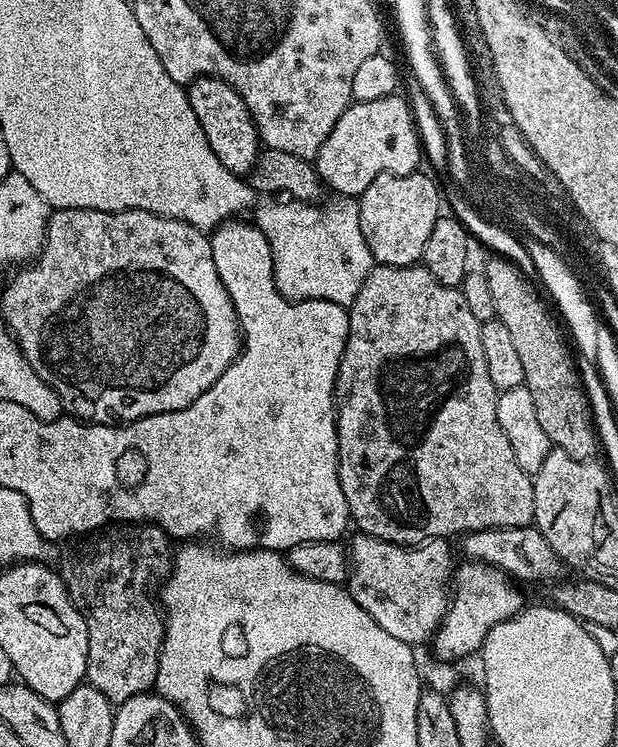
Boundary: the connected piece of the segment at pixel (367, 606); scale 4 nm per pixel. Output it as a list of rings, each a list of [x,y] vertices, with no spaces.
[[[356,534],[352,540],[352,545],[347,545],[348,578],[346,587],[348,593],[386,630],[386,634],[394,634],[402,642],[419,646],[427,645],[436,634],[436,629],[444,621],[446,611],[446,592],[444,596],[444,583],[451,581],[454,576],[454,563],[452,564],[452,548],[447,539],[437,538],[425,540],[424,543],[415,546],[405,546],[403,544],[391,544],[385,540],[379,540],[373,536]]]

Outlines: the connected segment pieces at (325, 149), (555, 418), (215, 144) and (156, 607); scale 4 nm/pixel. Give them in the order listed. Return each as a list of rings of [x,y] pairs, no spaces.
[[[393,94],[386,98],[378,98],[374,102],[353,102],[348,105],[347,110],[338,118],[334,130],[330,130],[330,138],[322,142],[319,154],[316,155],[316,172],[320,175],[321,181],[333,193],[344,198],[359,198],[374,182],[374,178],[383,172],[405,176],[417,171],[419,162],[422,159],[420,136],[416,131],[415,119],[412,117],[411,106],[403,95]]]
[[[488,258],[482,264],[482,271],[486,274],[486,283],[490,286],[490,295],[494,298],[495,319],[506,326],[511,335],[514,346],[522,362],[522,374],[524,375],[524,387],[530,390],[534,397],[534,410],[538,414],[538,423],[542,430],[546,430],[546,438],[550,438],[553,448],[566,450],[570,458],[591,461],[595,452],[598,452],[598,439],[596,430],[596,417],[592,415],[592,402],[588,398],[588,388],[585,377],[580,376],[576,369],[577,357],[566,339],[565,333],[560,333],[557,317],[548,313],[545,297],[538,295],[534,286],[517,270],[512,263],[503,258]]]
[[[199,76],[187,85],[186,91],[194,115],[202,125],[202,134],[206,134],[206,142],[210,142],[210,150],[218,154],[218,162],[222,162],[222,166],[226,166],[226,170],[230,170],[235,176],[247,177],[262,145],[246,102],[242,102],[239,94],[217,76]]]
[[[117,522],[111,526],[105,527],[103,530],[97,530],[91,534],[85,535],[83,539],[79,541],[80,544],[77,546],[76,549],[72,552],[72,557],[69,558],[68,561],[65,562],[64,568],[62,567],[62,575],[64,577],[64,585],[66,586],[66,590],[70,594],[70,598],[74,602],[74,606],[77,610],[80,611],[82,614],[82,618],[86,622],[86,634],[88,635],[88,675],[86,677],[87,683],[92,684],[94,686],[94,690],[102,690],[102,694],[106,694],[106,698],[108,699],[111,704],[114,706],[119,706],[122,702],[126,702],[130,698],[134,698],[138,694],[142,694],[143,692],[152,692],[153,689],[155,689],[156,686],[156,675],[158,674],[158,662],[160,661],[160,651],[162,650],[162,642],[164,641],[164,617],[162,615],[162,608],[161,605],[158,603],[157,597],[154,595],[154,588],[152,592],[152,580],[150,577],[148,577],[148,564],[144,560],[164,560],[160,564],[160,568],[162,570],[161,573],[167,574],[172,571],[172,557],[174,555],[173,549],[170,547],[168,549],[168,543],[170,543],[170,537],[167,532],[164,531],[164,529],[159,528],[156,524],[150,524],[147,522]]]

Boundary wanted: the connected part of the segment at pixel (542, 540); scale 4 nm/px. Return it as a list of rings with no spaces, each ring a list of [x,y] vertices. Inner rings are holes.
[[[532,524],[513,528],[478,530],[467,533],[460,542],[460,548],[465,552],[463,555],[467,559],[494,566],[516,582],[521,582],[520,580],[552,580],[551,582],[556,582],[565,575],[563,572],[566,572],[566,565],[554,552],[554,546],[550,546],[550,542],[546,542],[546,538]]]

